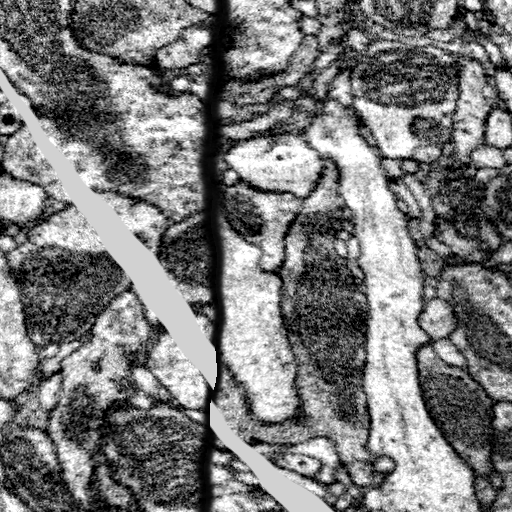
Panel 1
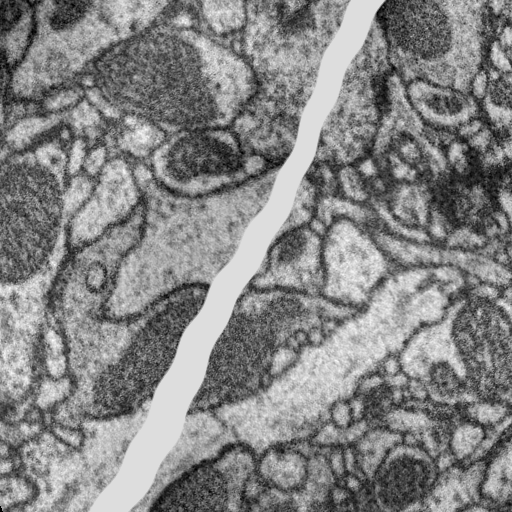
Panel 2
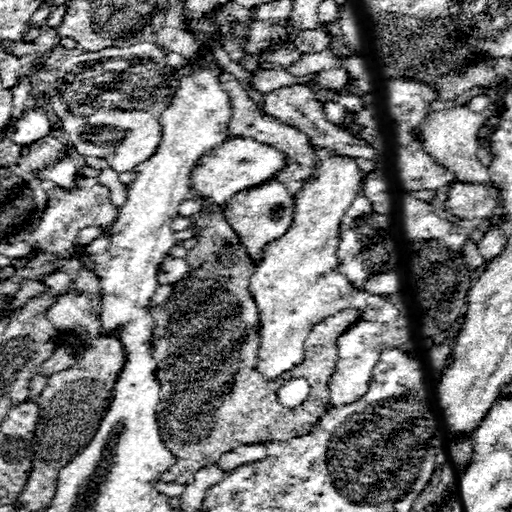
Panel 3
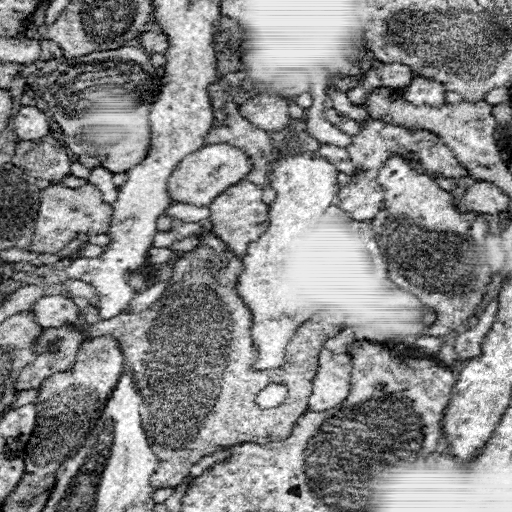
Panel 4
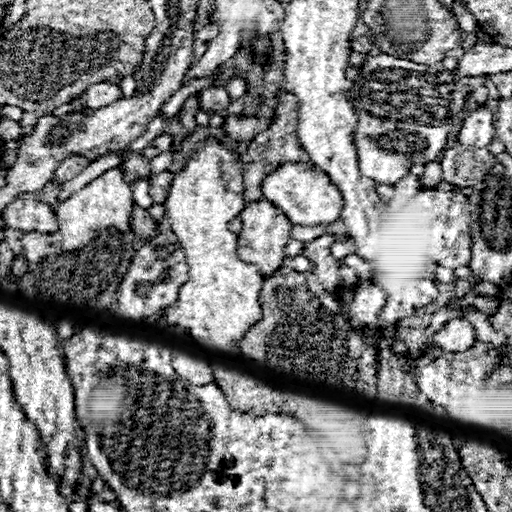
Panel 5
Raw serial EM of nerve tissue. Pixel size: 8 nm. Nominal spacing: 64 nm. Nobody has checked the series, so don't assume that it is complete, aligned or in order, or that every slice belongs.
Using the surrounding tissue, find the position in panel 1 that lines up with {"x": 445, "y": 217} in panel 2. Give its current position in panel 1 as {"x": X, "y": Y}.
{"x": 260, "y": 70}

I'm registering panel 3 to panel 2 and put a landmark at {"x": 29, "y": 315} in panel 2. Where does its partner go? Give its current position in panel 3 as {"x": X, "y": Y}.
{"x": 289, "y": 468}

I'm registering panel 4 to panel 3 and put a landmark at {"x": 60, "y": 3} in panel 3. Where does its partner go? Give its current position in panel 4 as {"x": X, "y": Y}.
{"x": 52, "y": 5}

